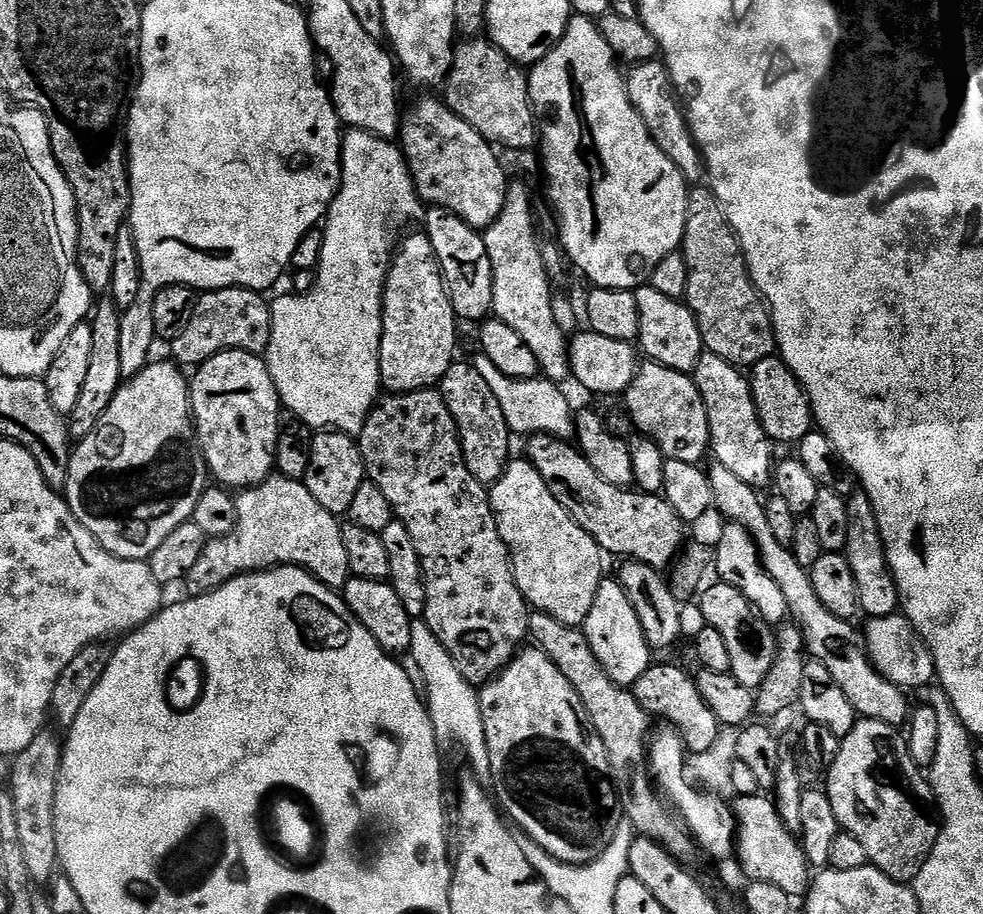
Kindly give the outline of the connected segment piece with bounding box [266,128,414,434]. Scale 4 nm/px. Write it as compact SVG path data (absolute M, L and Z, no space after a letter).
M357 128L345 131L340 146L340 189L332 204L328 207L328 214L322 224L323 242L321 246L320 261L314 269L315 284L304 295L287 294L271 301L272 325L270 326L270 342L266 353L266 363L270 370L270 378L280 395L281 405L288 408L297 416L301 425L312 430L335 430L358 434L366 422L366 418L372 413L372 407L376 404L382 392L380 382L380 335L382 334L382 306L384 305L384 279L388 276L388 266L392 263L394 255L394 241L397 239L396 231L400 228L400 199L403 196L412 196L414 185L408 171L408 162L404 153L392 140L383 140L369 132L363 132Z

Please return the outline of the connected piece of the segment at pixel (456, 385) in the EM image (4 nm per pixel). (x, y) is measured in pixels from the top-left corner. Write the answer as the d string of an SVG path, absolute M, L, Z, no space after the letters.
M453 362L448 367L444 377L440 379L438 391L456 423L456 433L460 436L460 452L470 474L474 474L479 484L490 486L504 472L504 467L509 462L510 429L502 414L502 406L498 406L498 398L494 398L494 390L486 386L486 378L482 378L482 374L478 374L471 363L460 363Z

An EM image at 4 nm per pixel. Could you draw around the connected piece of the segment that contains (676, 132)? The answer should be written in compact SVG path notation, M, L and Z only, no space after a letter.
M655 59L631 65L624 76L624 86L638 118L642 120L650 138L662 150L662 154L666 154L666 158L674 162L677 170L684 175L685 181L693 182L692 180L698 179L699 176L701 179L702 157L692 138L692 131L678 103L677 93L673 89L672 80L668 77L668 70L663 63Z

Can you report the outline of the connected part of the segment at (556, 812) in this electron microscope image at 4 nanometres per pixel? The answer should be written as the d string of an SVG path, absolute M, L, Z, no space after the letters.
M524 646L508 665L479 689L486 750L489 751L490 788L503 815L521 828L546 854L567 864L589 864L602 854L618 827L616 788L606 775L608 759L602 738L592 729L578 694L562 678L539 646Z

